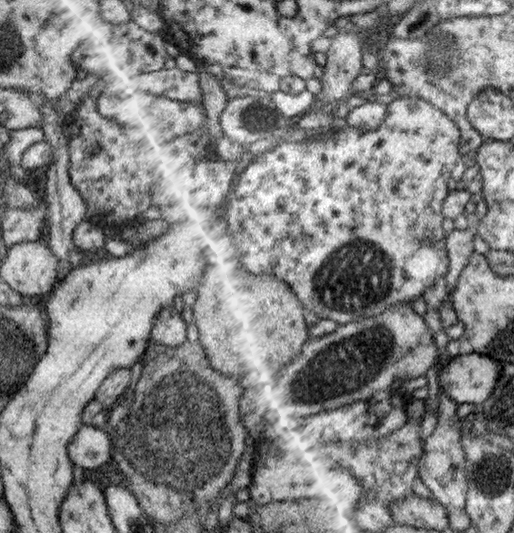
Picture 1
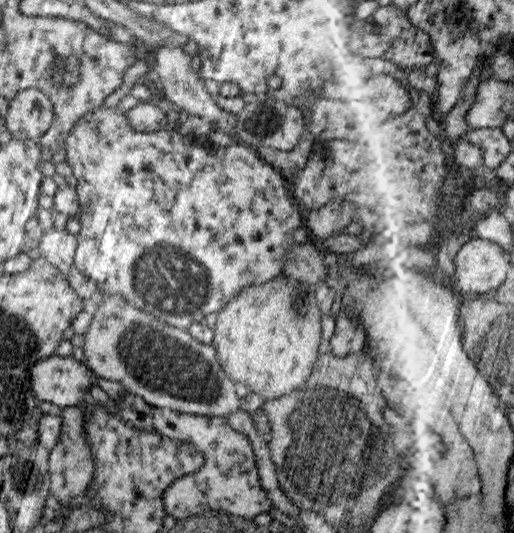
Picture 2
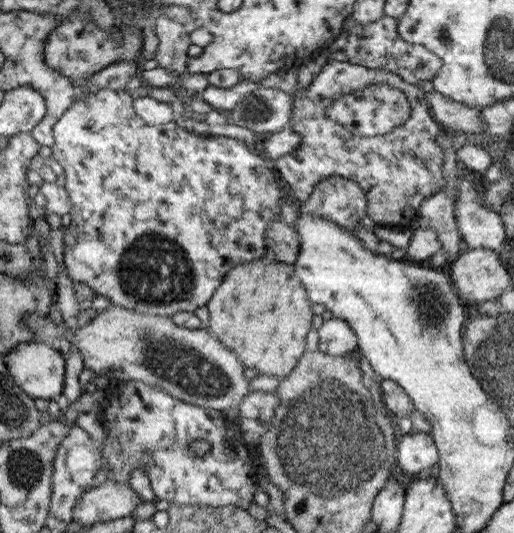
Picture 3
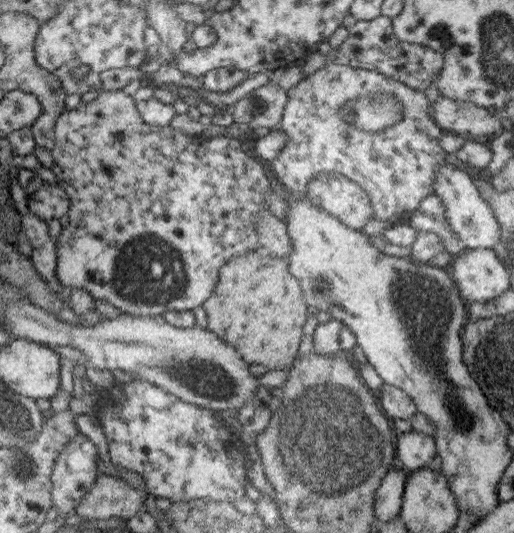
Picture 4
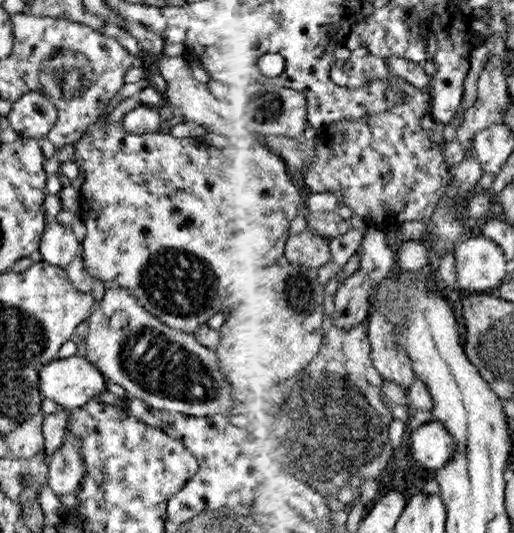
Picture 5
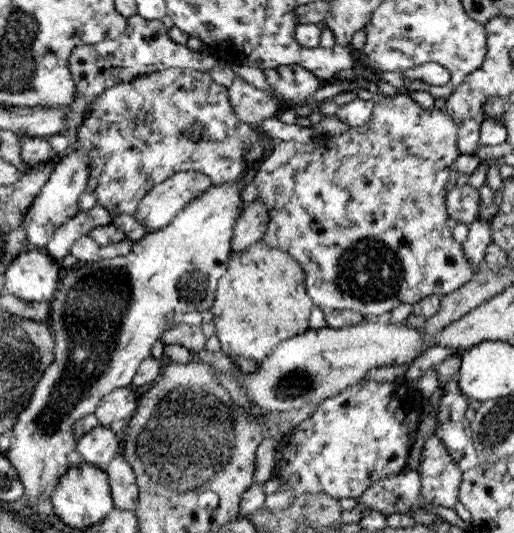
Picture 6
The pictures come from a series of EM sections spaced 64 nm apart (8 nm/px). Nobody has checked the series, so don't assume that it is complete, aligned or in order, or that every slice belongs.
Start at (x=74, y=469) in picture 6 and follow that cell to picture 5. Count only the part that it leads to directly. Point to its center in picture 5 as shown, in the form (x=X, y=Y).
(x=419, y=532)

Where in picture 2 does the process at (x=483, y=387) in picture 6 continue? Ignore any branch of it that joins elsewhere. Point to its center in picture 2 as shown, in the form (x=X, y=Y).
(x=55, y=379)

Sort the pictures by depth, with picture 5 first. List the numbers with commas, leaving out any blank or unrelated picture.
5, 2, 1, 3, 4, 6

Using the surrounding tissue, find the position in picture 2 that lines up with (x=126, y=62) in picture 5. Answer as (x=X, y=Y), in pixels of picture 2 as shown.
(x=125, y=60)

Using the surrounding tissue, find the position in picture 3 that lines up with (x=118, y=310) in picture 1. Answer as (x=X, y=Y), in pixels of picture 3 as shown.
(x=391, y=316)

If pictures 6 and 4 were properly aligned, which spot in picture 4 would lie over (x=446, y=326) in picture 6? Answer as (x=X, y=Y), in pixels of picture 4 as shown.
(x=67, y=326)

